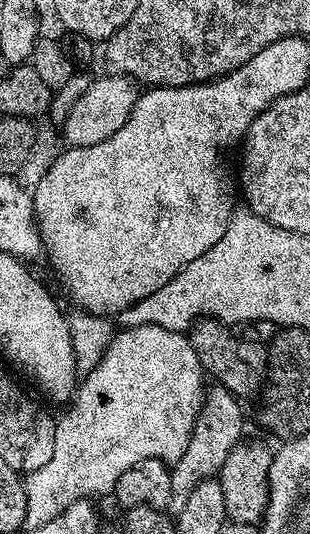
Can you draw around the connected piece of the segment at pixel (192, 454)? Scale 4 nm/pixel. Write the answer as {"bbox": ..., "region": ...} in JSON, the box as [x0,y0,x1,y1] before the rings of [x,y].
{"bbox":[168,384,244,516],"region":[[[216,384],[207,389],[202,410],[194,423],[188,446],[185,447],[185,452],[180,459],[174,462],[170,471],[172,498],[169,500],[168,510],[173,515],[177,516],[181,510],[184,510],[189,495],[200,482],[219,473],[228,454],[241,441],[244,414],[240,404],[241,401],[222,385]]]}

